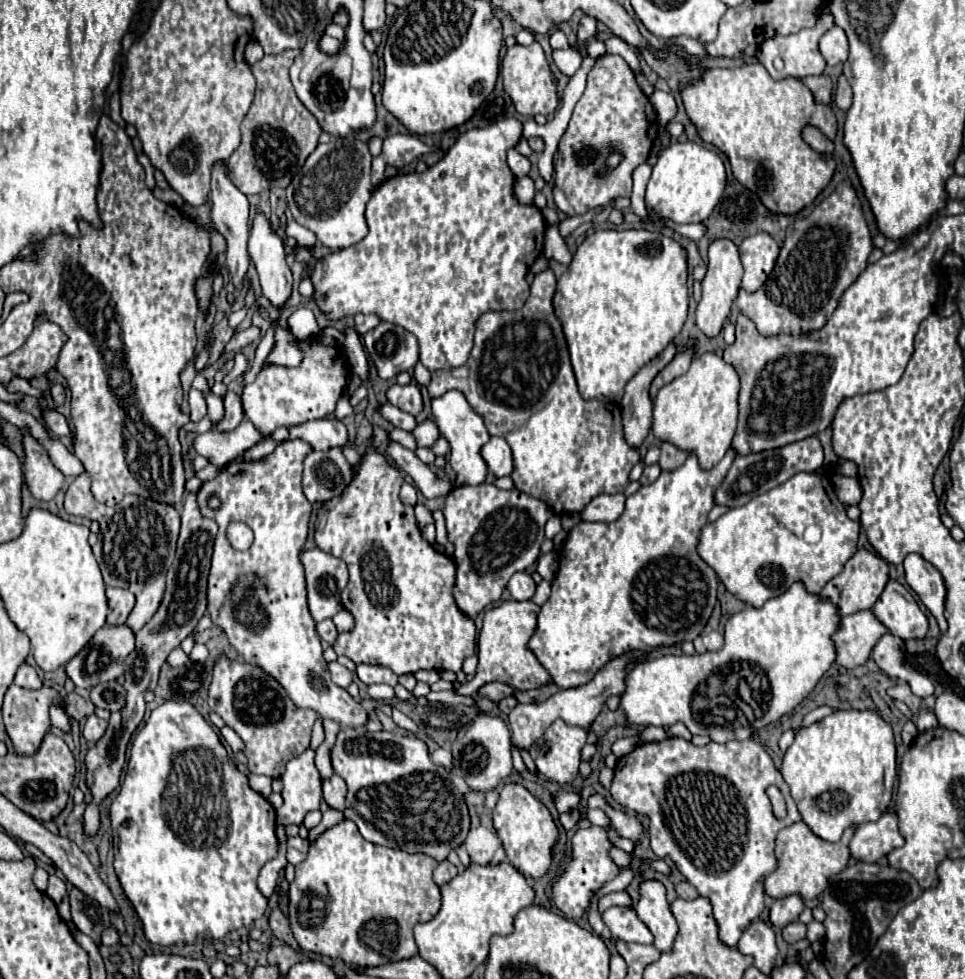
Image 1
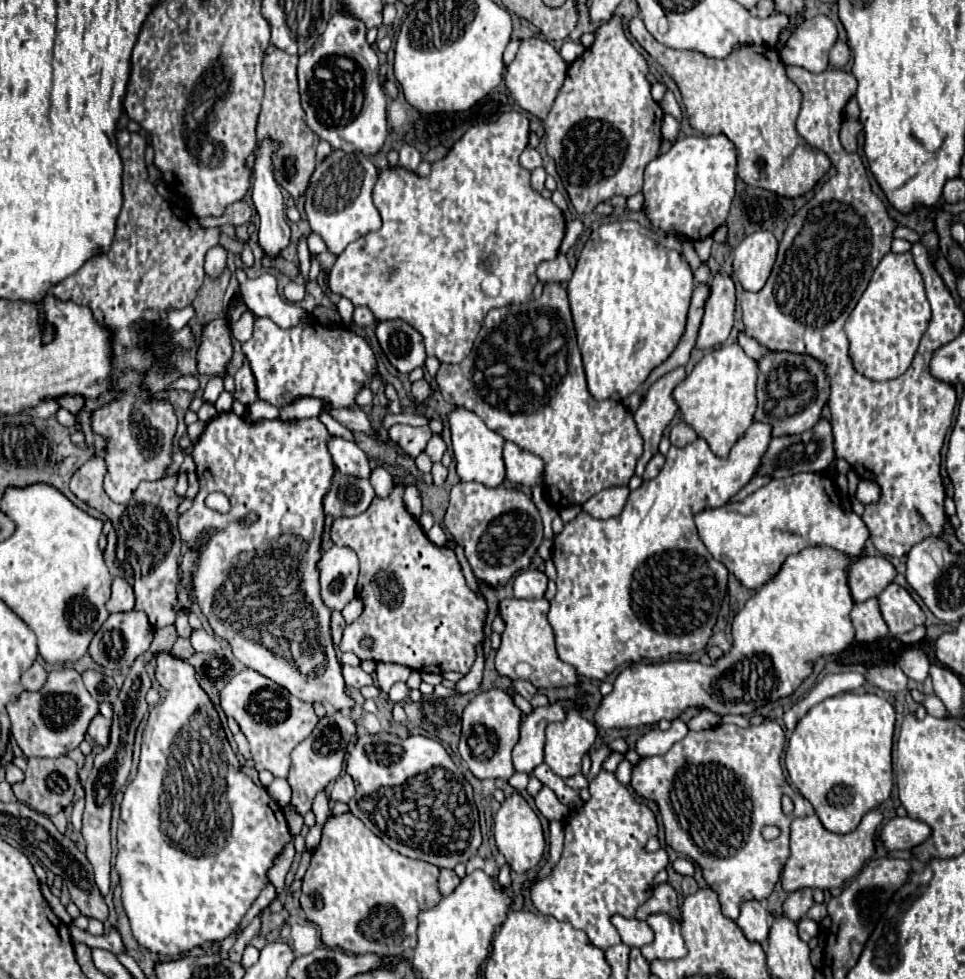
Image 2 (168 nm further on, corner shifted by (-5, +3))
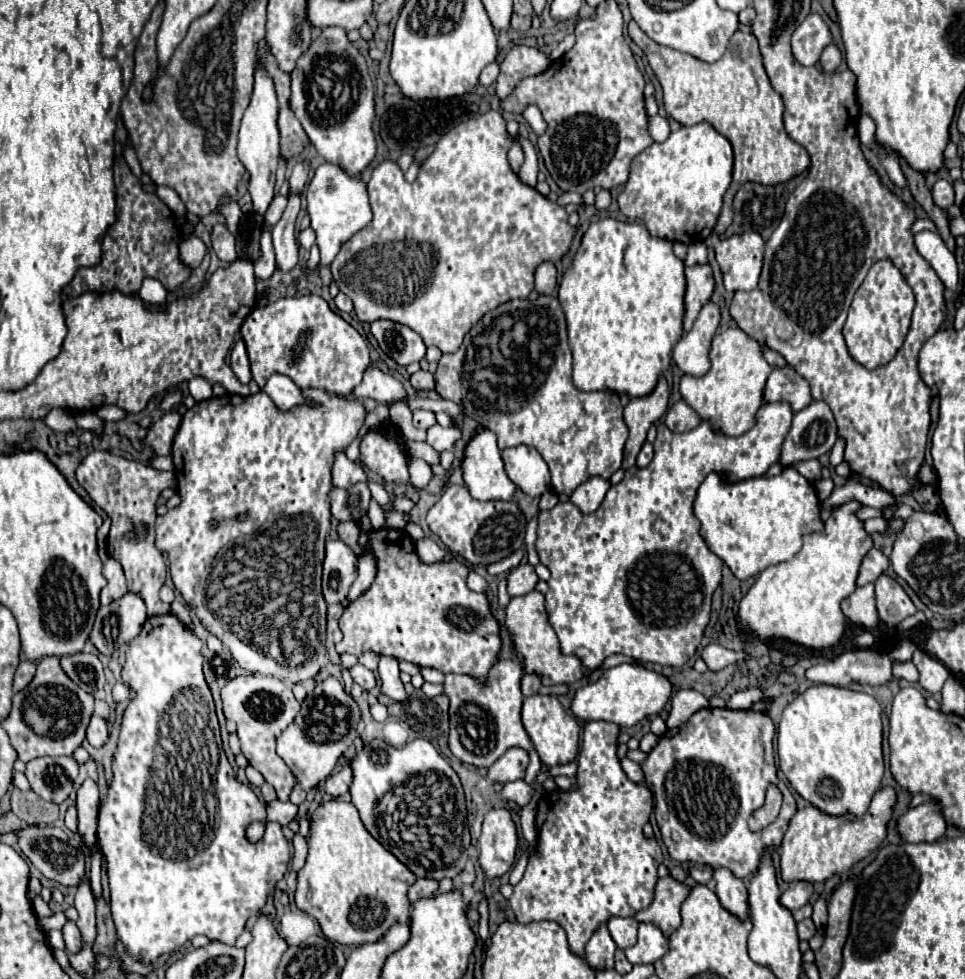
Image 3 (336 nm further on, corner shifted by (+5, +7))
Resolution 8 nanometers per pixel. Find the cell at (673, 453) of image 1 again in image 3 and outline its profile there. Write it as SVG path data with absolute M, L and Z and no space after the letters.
M680 400L680 402L676 402L676 404L668 410L664 422L666 422L666 426L668 426L672 432L688 432L688 430L696 428L702 420L700 420L700 416L698 416L684 400Z

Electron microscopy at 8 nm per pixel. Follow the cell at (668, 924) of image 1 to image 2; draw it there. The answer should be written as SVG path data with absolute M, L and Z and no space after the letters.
M658 912L654 916L648 916L646 922L654 930L654 942L640 948L648 962L654 958L676 960L676 958L686 956L686 946L684 946L682 932L680 932L680 922L674 916L666 914L666 912Z

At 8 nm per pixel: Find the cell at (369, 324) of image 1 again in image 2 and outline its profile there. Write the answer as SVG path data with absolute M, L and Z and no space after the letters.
M358 306L358 308L354 310L354 322L356 322L356 326L366 328L366 326L376 324L376 318L374 318L374 314L372 314L366 306Z

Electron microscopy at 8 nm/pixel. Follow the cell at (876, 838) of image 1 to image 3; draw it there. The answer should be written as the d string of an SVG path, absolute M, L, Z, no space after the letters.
M936 802L910 808L898 820L898 832L906 842L936 842L946 834L946 828L942 806Z

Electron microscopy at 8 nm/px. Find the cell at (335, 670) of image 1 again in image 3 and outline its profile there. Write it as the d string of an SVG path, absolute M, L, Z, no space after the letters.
M356 664L354 668L350 668L350 674L352 674L354 682L360 684L366 692L376 686L376 676L374 676L374 672L368 670L368 668L364 668L362 664Z

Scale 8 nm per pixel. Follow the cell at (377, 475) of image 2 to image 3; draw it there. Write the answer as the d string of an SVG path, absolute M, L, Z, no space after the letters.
M372 500L370 508L368 508L368 516L370 516L370 520L372 520L372 526L374 526L374 528L386 528L384 512L382 512L382 508L376 504L376 500Z

